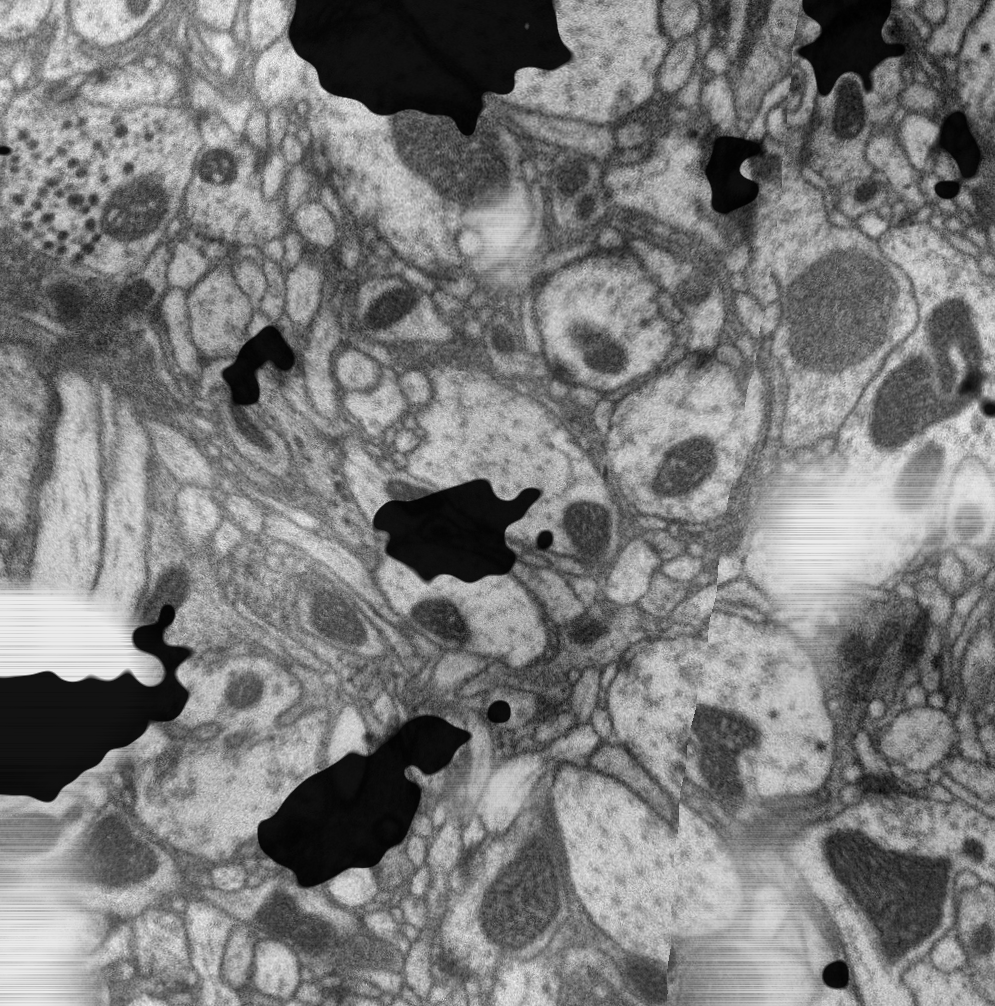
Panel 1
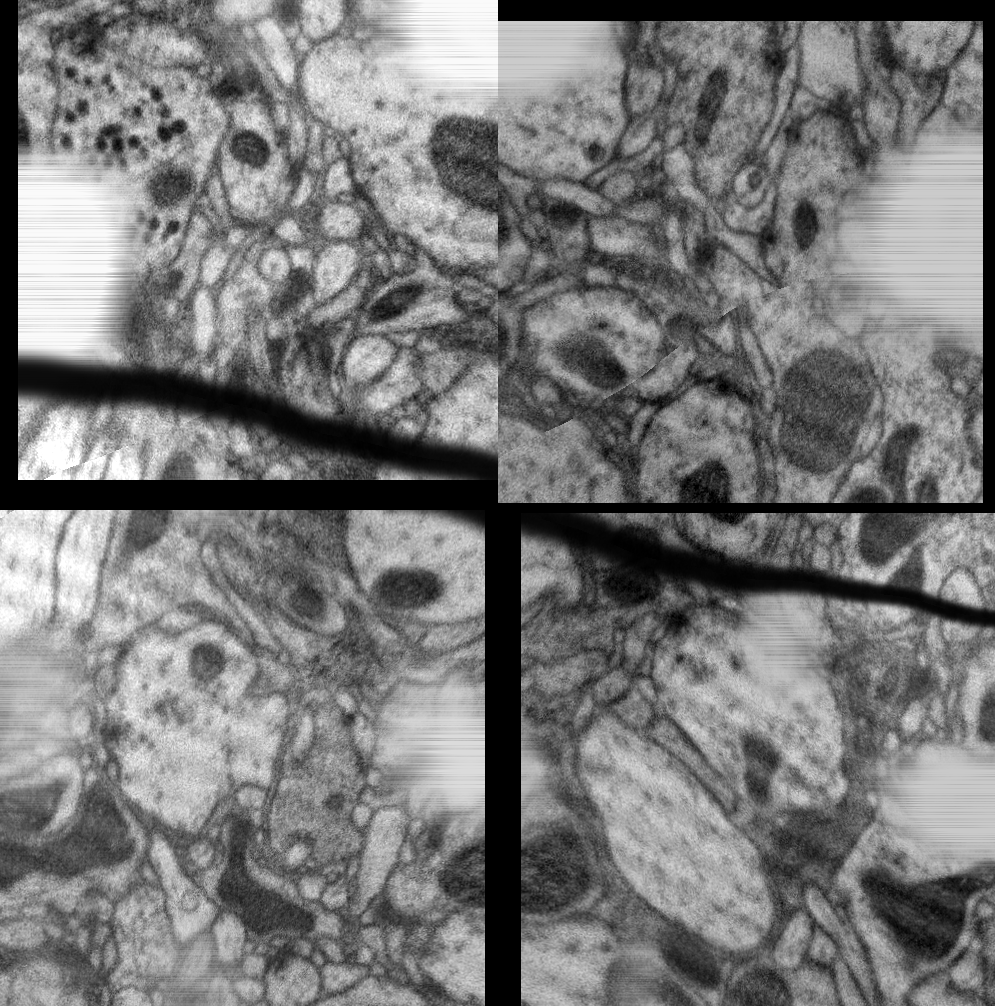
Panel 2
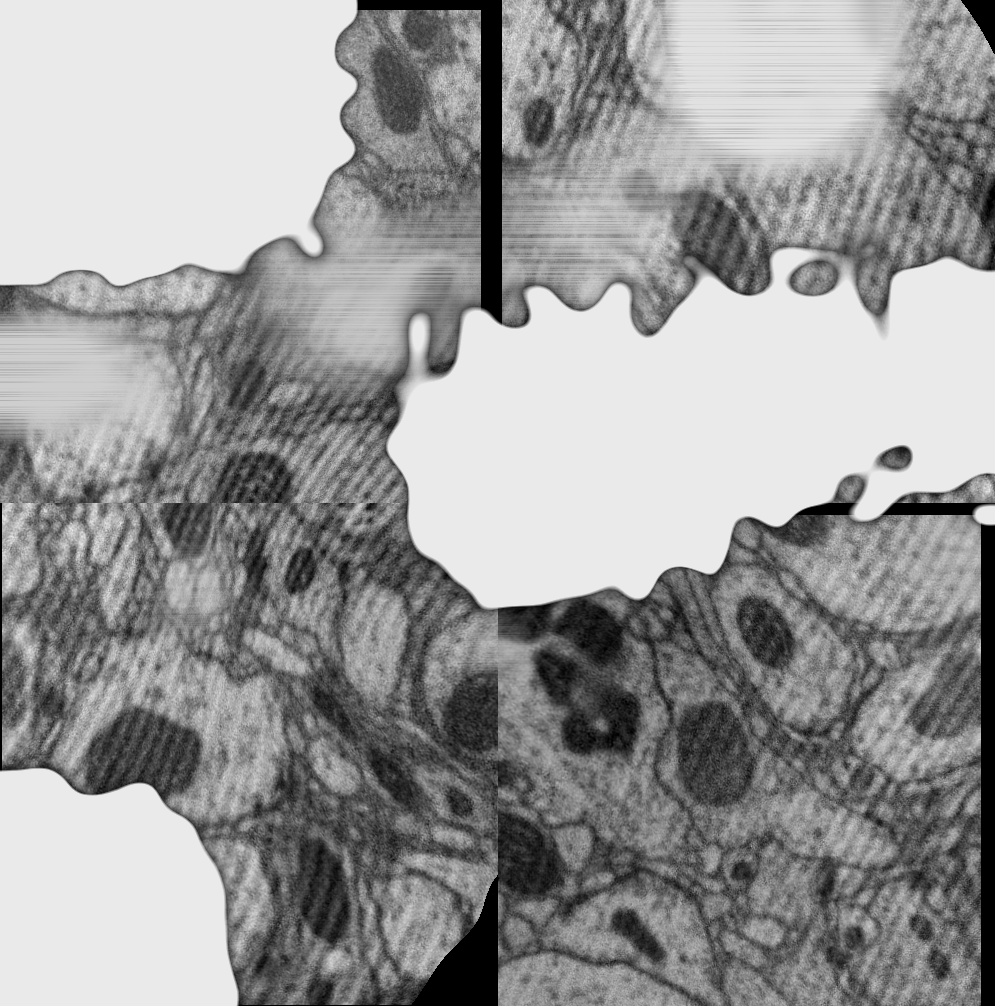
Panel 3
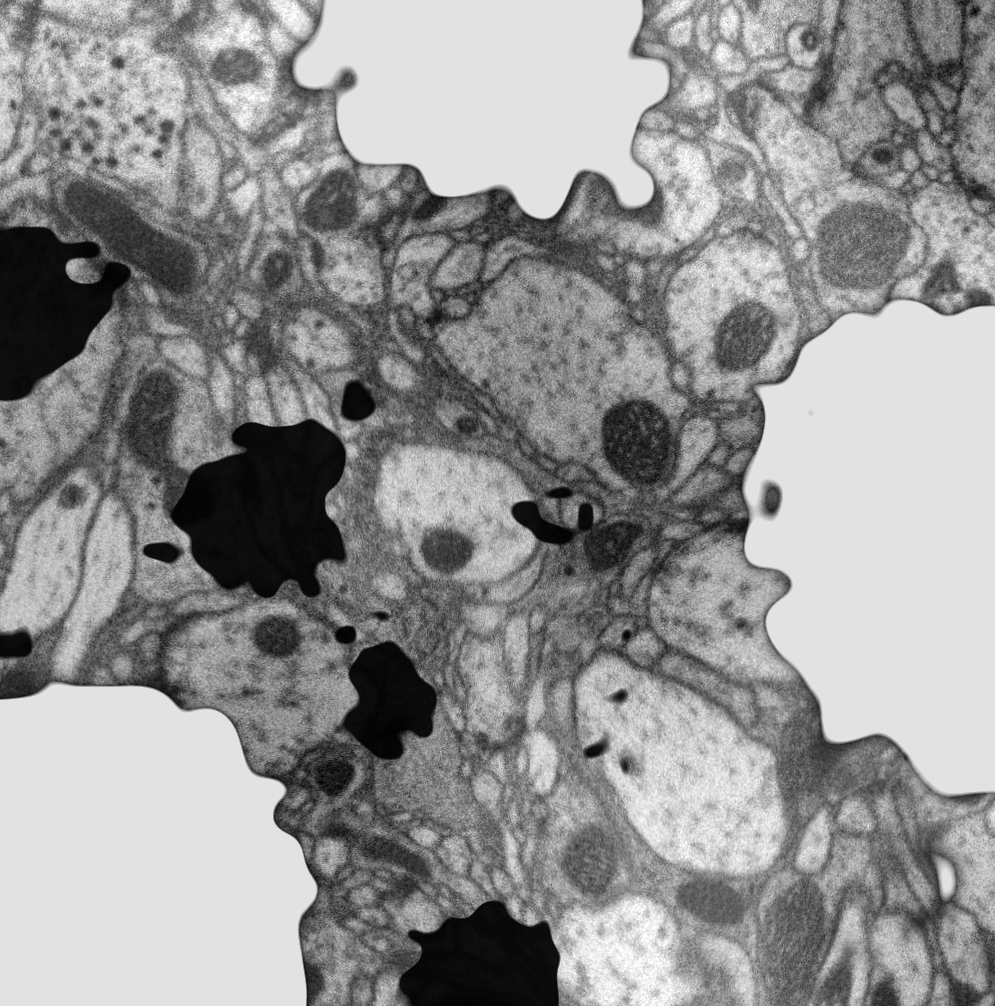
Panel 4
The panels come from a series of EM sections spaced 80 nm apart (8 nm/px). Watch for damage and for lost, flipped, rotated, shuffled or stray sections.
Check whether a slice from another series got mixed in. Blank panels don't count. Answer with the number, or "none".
none

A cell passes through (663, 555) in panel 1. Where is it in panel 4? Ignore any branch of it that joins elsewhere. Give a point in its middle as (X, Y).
(742, 430)

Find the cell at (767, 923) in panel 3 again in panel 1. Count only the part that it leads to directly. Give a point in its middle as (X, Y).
(922, 137)

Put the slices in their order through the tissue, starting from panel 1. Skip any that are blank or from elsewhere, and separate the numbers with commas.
1, 2, 4, 3

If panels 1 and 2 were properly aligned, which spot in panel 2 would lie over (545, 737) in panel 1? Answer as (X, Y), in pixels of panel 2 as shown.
(580, 700)

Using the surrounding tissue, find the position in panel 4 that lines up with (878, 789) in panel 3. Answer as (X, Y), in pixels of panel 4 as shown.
(722, 152)

